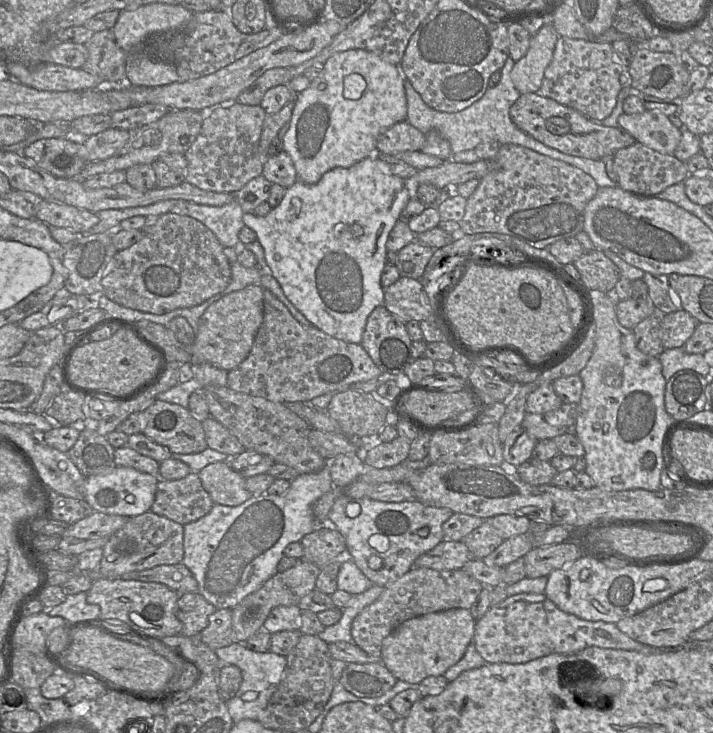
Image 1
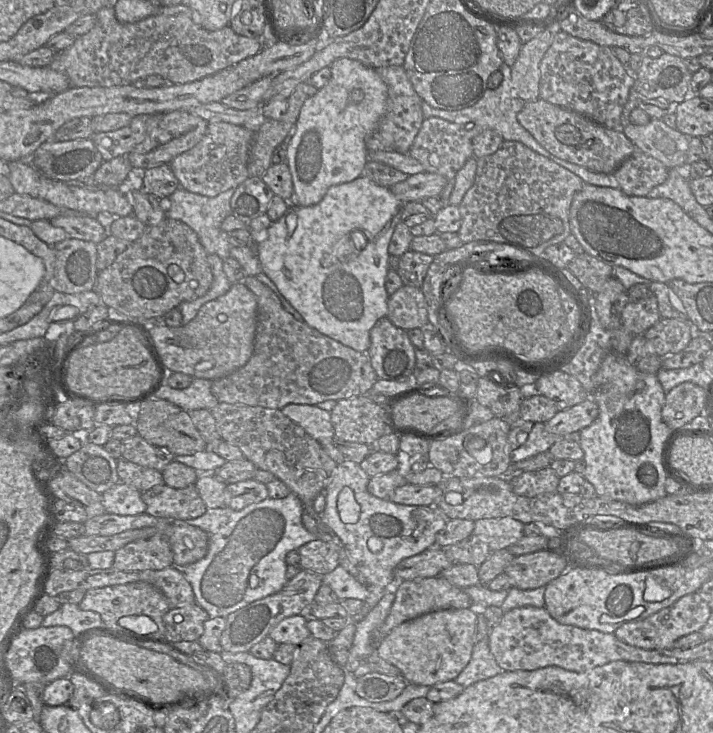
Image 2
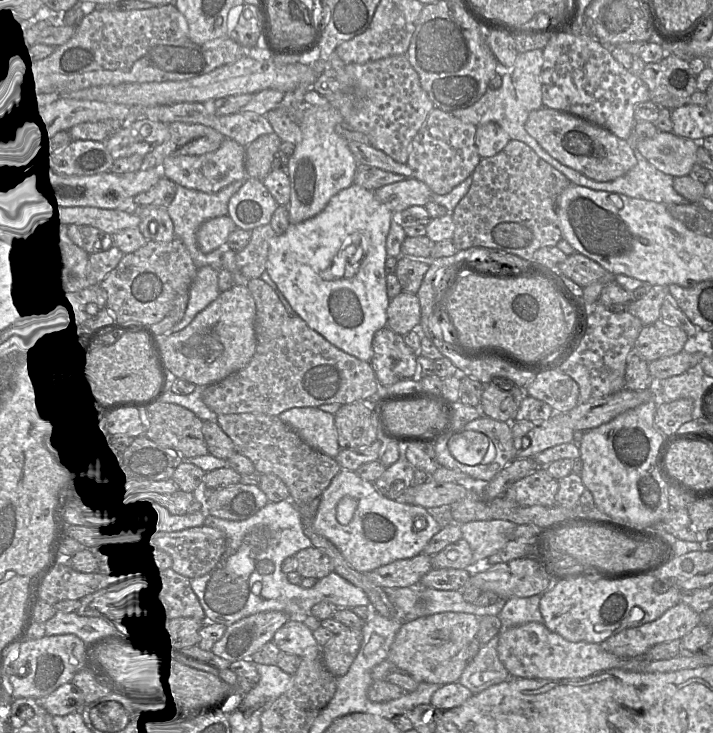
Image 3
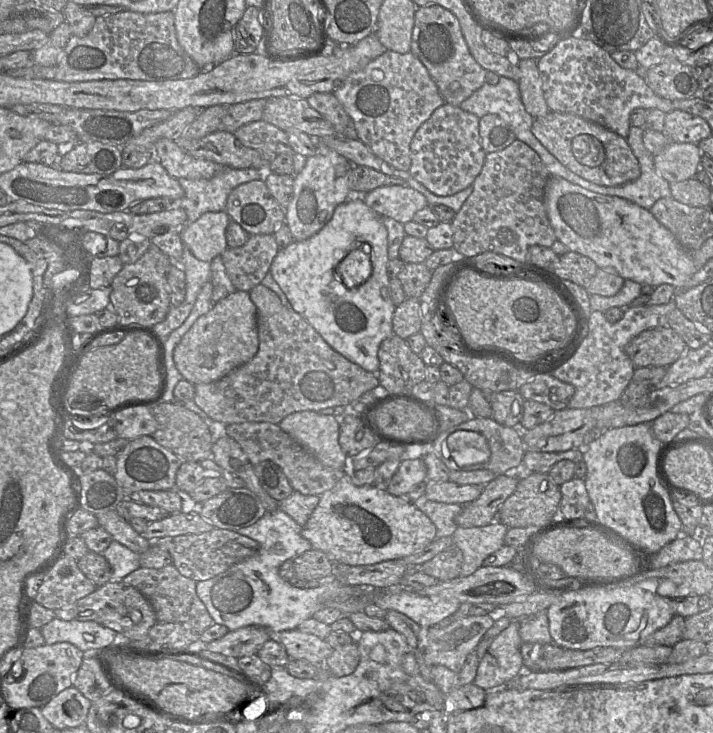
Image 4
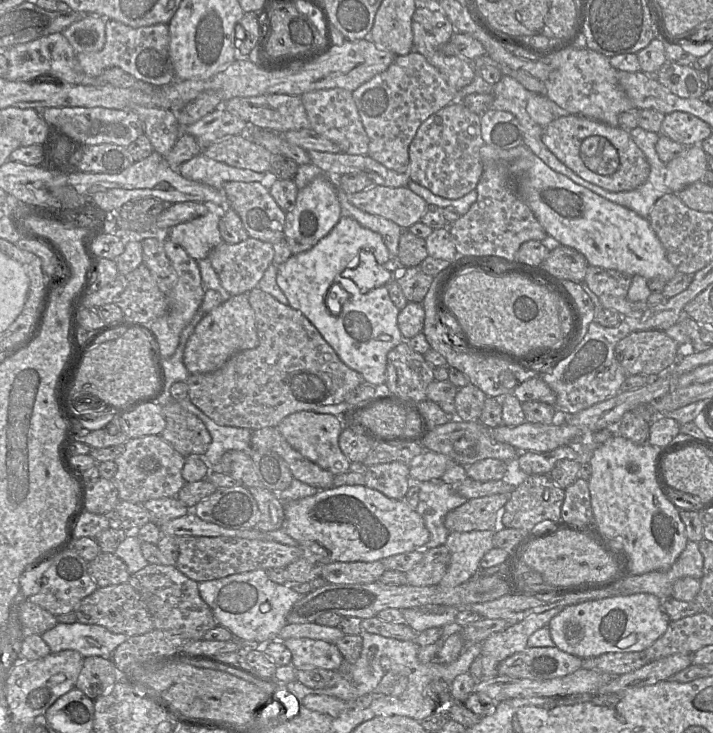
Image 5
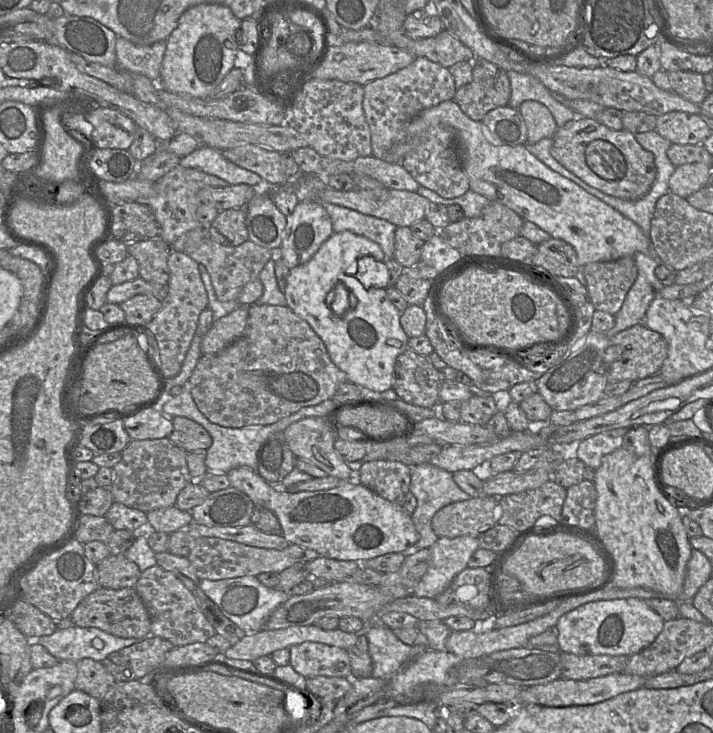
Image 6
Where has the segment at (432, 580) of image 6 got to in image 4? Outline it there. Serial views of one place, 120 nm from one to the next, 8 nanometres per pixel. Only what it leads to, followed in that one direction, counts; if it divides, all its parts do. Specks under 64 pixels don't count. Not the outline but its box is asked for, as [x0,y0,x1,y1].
[451,522,509,577]

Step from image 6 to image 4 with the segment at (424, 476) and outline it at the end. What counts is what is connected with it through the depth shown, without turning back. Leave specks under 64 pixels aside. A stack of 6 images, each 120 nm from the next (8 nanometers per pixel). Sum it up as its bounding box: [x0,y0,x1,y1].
[413,495,461,538]

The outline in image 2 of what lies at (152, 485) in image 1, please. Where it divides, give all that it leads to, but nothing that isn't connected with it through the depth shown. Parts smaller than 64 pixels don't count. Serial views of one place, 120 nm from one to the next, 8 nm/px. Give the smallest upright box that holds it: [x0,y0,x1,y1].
[102,482,146,516]

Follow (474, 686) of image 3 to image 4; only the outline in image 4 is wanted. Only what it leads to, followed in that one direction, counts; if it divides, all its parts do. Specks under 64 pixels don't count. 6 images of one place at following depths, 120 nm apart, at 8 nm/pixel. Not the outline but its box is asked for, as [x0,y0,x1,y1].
[473,620,524,692]

